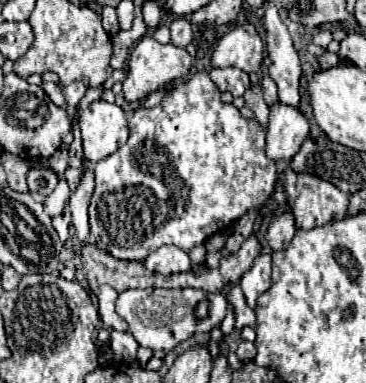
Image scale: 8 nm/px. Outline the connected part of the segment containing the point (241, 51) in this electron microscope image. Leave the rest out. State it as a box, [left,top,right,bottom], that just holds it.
[212,23,264,73]

